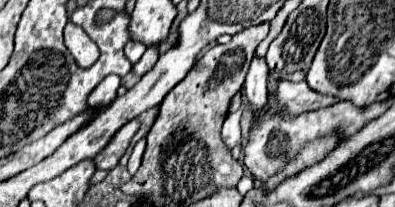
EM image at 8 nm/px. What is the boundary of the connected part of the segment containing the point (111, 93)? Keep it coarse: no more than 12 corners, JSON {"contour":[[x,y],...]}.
{"contour":[[107,75],[87,97],[87,105],[115,101],[119,75]]}

